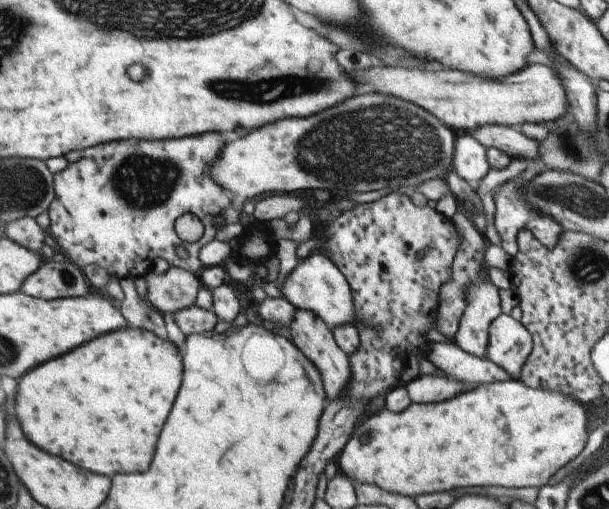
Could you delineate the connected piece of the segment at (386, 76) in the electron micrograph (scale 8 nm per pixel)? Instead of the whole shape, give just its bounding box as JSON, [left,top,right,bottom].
[346,64,568,130]

